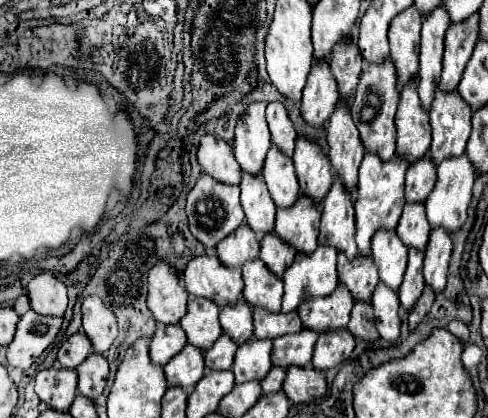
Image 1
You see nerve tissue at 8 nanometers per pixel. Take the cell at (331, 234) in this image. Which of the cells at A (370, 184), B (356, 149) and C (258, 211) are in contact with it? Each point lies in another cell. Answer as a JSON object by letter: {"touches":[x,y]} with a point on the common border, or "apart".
{"A":{"touches":[355,223]},"B":{"touches":[343,184]},"C":"apart"}

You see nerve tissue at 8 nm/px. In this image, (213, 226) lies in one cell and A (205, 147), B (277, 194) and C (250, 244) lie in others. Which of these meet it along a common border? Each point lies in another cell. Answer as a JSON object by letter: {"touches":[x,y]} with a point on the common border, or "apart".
{"A":{"touches":[218,180]},"B":"apart","C":{"touches":[227,235]}}

